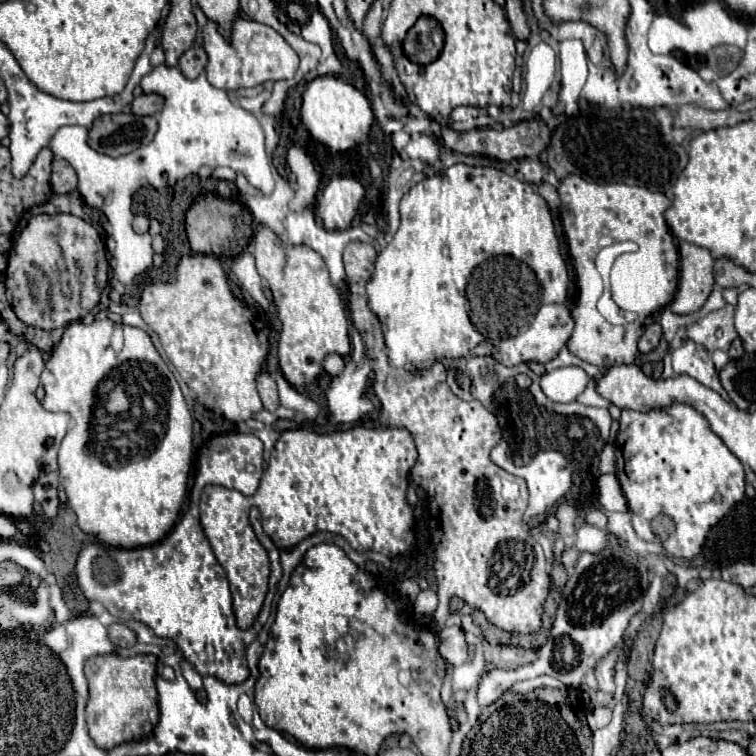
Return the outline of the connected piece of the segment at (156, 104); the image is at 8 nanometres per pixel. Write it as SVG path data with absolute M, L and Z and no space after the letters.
M143 93L141 97L135 97L131 103L131 111L135 115L155 115L163 109L163 97L157 93Z

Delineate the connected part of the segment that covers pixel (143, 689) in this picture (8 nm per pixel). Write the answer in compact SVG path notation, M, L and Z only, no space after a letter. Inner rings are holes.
M115 653L95 655L85 663L85 675L89 681L87 725L89 735L101 749L111 749L117 743L133 741L153 731L153 719L159 719L159 703L155 689L157 657L135 655L119 657ZM109 701L109 703L107 703Z

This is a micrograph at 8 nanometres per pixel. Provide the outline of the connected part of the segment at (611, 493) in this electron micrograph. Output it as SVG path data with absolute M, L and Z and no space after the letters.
M613 473L601 475L597 481L597 487L599 487L601 507L605 507L609 511L629 511L627 499L625 499L621 485L619 485L619 479Z

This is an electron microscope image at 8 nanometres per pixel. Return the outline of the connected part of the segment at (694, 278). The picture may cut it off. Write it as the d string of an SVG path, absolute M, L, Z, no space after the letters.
M679 241L679 261L681 261L679 287L669 303L669 309L679 315L695 313L703 307L715 285L713 257L703 247Z

